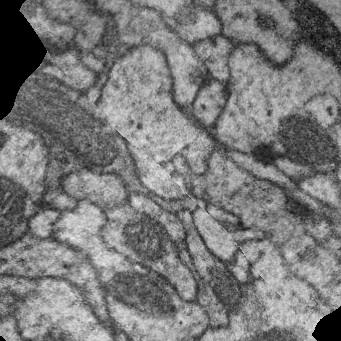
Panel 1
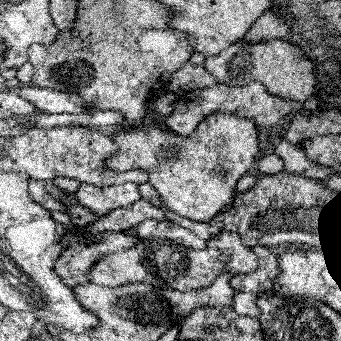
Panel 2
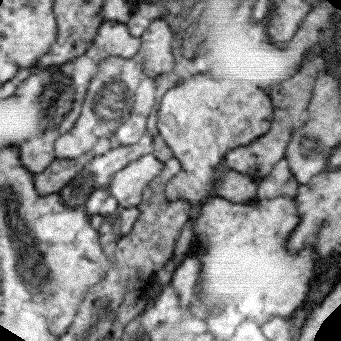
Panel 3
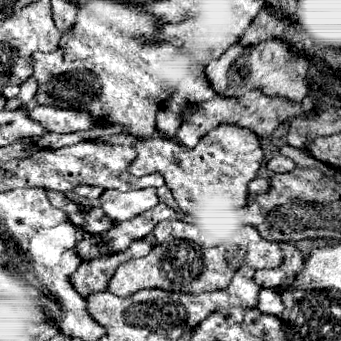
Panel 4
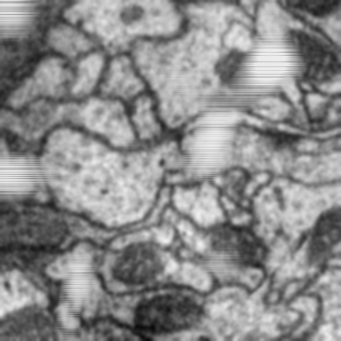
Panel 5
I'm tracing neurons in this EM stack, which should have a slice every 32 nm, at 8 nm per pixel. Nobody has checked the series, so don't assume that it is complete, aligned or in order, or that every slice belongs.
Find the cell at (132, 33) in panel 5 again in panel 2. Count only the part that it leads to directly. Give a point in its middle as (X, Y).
(217, 14)

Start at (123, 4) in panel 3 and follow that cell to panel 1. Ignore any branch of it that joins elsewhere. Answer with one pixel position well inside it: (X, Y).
(40, 223)

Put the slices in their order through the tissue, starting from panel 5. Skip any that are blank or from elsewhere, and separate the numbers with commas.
5, 1, 3, 4, 2

